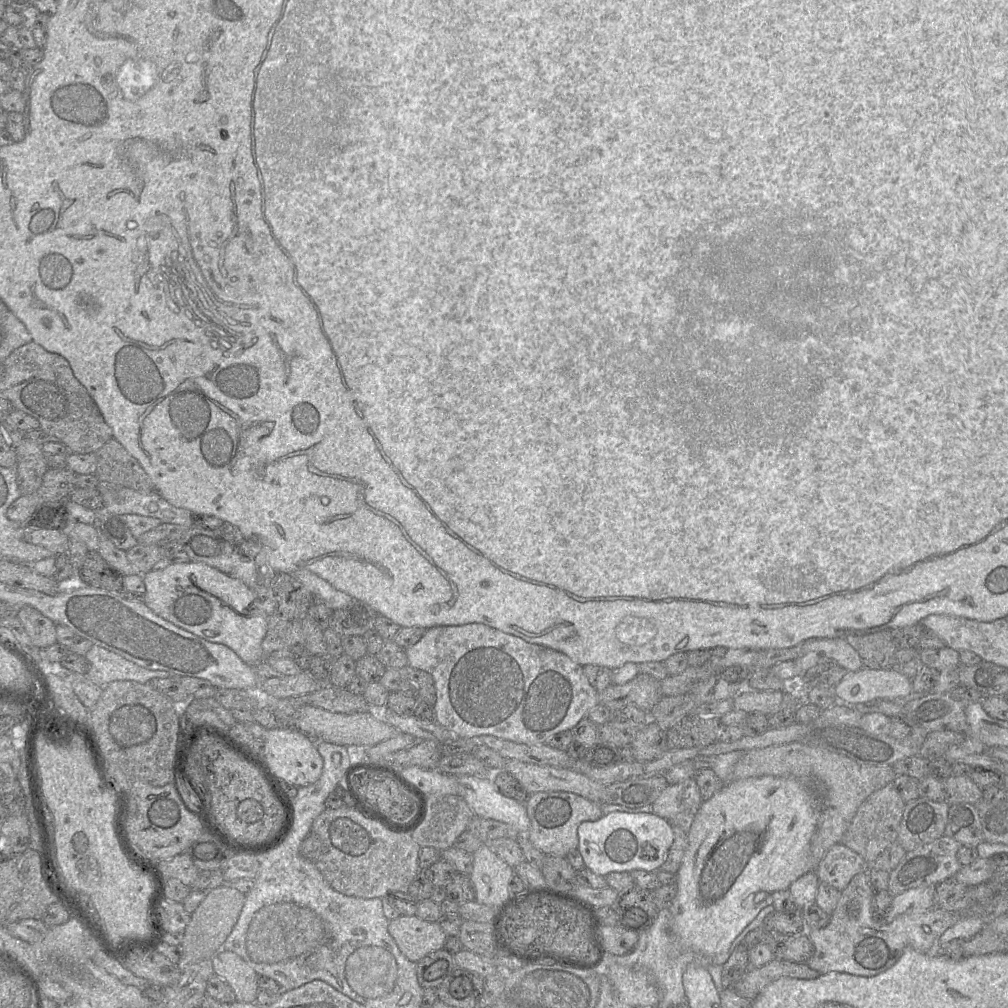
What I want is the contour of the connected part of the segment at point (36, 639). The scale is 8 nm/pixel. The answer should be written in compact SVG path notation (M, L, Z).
M24 606L16 611L32 643L38 648L46 648L57 642L56 624L37 609Z

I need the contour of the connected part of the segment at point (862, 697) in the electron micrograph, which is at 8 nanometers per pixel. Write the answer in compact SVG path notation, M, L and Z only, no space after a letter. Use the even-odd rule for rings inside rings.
M863 667L849 672L835 687L837 702L856 705L876 699L895 700L912 692L912 680L893 668Z

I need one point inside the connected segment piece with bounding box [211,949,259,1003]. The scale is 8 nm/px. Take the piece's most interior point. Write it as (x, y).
(243, 980)

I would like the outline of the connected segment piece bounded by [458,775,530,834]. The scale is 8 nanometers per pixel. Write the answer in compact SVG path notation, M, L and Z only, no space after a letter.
M461 775L458 776L458 783L459 796L466 801L475 816L509 824L518 831L518 834L528 833L530 821L524 802L516 801L499 793L491 777Z

